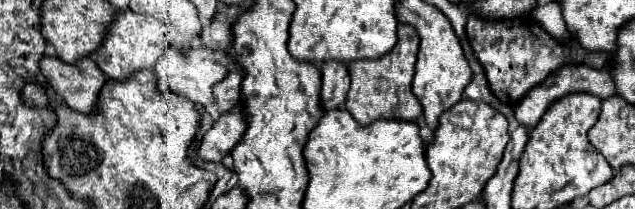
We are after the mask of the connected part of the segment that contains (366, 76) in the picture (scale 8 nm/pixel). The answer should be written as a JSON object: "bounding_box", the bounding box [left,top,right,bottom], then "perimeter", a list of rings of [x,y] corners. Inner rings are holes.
{"bounding_box":[346,24,422,124],"perimeter":[[[398,24],[398,42],[388,54],[384,54],[382,58],[354,60],[352,64],[348,64],[352,86],[348,90],[346,108],[360,124],[370,124],[370,122],[382,120],[382,118],[416,120],[422,116],[422,106],[410,90],[418,44],[420,44],[420,38],[418,38],[416,30],[408,24]]]}

